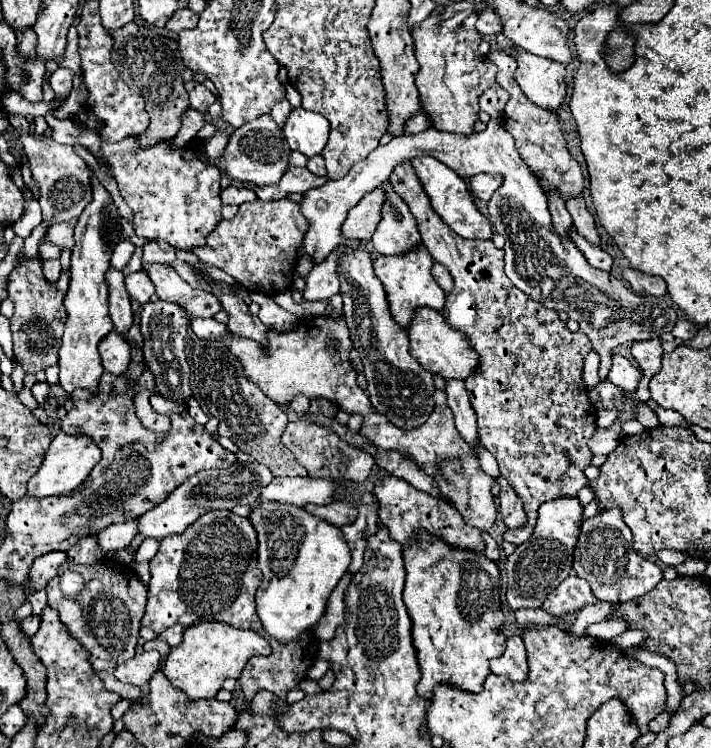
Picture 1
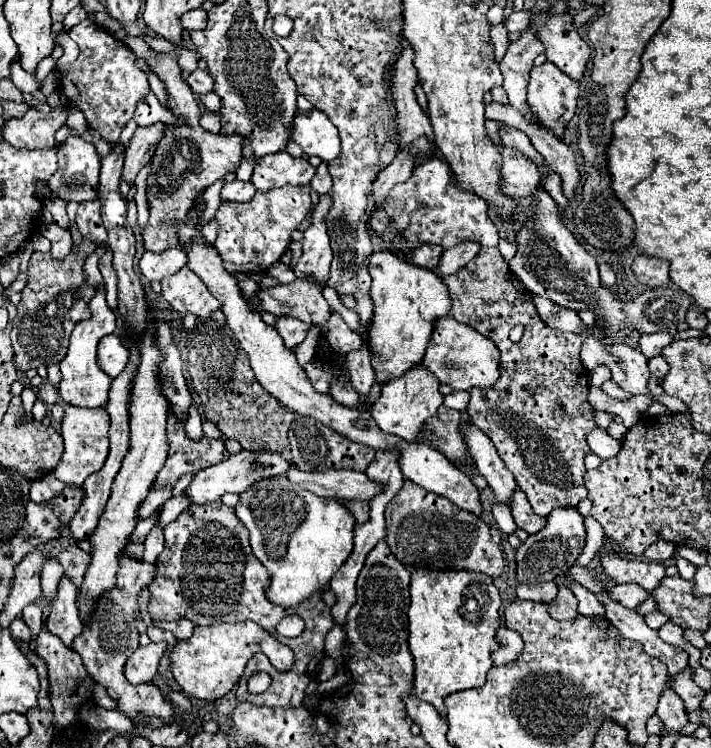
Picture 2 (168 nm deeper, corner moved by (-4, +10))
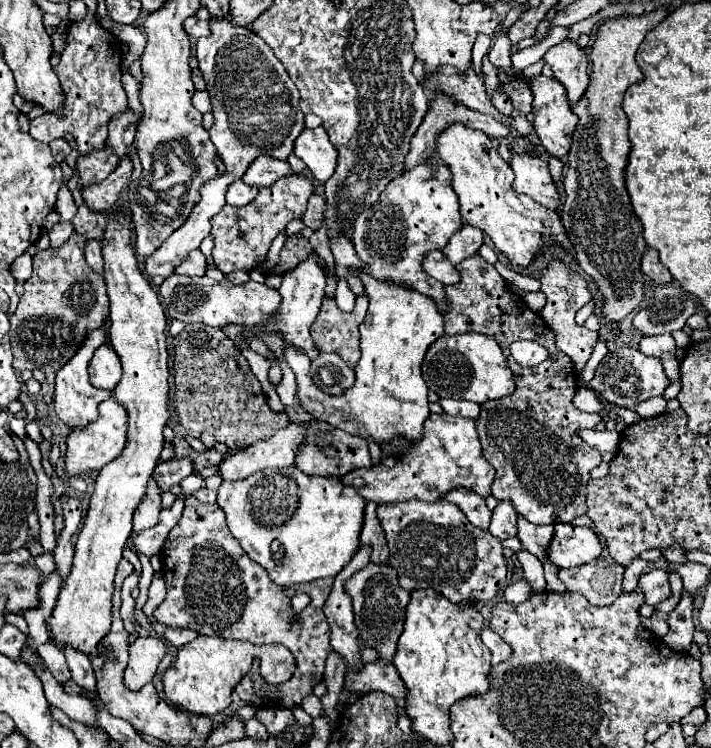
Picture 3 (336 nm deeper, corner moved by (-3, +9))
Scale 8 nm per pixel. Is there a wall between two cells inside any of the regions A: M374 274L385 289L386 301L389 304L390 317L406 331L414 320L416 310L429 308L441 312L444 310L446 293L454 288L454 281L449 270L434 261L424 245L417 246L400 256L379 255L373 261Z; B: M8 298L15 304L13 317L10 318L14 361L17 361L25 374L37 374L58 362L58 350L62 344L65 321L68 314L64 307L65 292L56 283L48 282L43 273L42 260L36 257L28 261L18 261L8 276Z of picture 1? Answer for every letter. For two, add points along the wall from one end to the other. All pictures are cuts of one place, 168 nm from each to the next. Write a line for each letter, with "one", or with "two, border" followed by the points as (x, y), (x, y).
A: two, border (434, 261), (430, 267), (430, 273), (434, 281), (445, 293)
B: one

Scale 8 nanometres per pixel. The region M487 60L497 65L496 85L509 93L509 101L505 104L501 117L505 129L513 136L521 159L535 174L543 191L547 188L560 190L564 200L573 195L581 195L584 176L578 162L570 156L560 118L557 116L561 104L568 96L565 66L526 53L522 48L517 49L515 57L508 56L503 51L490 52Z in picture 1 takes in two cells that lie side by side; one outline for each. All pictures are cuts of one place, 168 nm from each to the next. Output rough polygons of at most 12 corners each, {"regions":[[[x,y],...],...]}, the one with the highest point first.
{"regions":[[[517,49],[515,81],[557,115],[568,96],[565,66]],[[490,52],[509,93],[501,119],[543,191],[581,195],[560,118],[515,81],[515,57]]]}

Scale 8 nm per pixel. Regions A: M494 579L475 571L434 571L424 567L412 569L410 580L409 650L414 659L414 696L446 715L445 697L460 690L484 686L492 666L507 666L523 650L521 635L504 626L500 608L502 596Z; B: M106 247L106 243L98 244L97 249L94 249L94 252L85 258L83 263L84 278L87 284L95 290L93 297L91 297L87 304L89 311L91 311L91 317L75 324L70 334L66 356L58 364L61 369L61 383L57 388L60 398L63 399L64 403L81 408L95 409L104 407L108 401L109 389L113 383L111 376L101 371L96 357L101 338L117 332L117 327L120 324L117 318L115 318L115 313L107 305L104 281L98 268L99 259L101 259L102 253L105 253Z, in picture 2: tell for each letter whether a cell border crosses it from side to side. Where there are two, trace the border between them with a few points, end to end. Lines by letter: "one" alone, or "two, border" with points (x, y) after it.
A: two, border (502, 623), (496, 629), (497, 648), (490, 654), (494, 665)
B: one

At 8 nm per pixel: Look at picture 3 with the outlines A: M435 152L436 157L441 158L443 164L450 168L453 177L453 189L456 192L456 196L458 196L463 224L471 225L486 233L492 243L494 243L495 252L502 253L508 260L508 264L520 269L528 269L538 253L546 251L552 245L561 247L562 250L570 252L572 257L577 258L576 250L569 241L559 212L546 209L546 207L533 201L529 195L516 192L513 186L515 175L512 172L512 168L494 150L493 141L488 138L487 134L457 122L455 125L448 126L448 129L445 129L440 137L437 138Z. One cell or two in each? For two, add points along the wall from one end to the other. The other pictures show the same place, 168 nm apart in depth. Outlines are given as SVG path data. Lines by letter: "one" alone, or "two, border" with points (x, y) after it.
A: one

